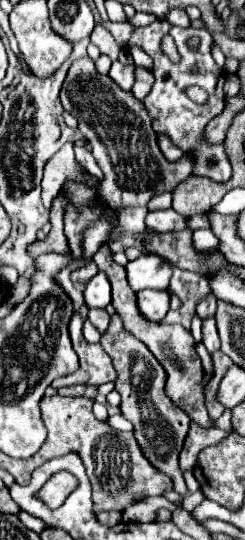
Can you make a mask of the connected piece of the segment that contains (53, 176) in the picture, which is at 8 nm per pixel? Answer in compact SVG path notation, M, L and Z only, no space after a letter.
M65 142L63 148L53 154L53 158L47 162L45 166L45 176L43 176L43 192L41 192L41 198L43 198L43 204L45 208L49 208L49 204L53 202L55 194L61 190L61 186L71 180L71 182L77 182L77 184L87 184L87 186L95 186L99 180L97 176L89 174L73 156L73 144L71 142Z

